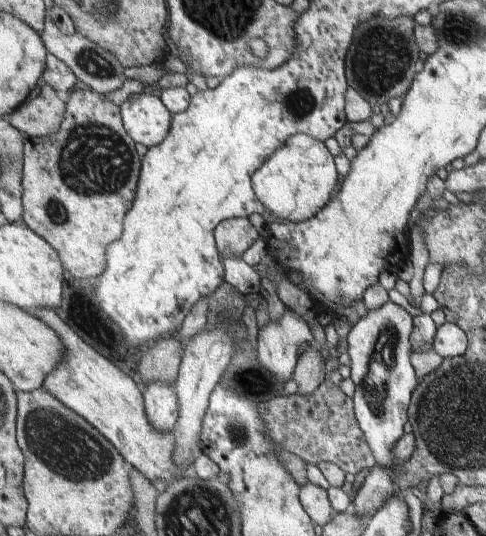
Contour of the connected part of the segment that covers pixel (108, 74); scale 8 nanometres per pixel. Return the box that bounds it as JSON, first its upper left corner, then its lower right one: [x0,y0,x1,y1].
[41,16,126,95]

